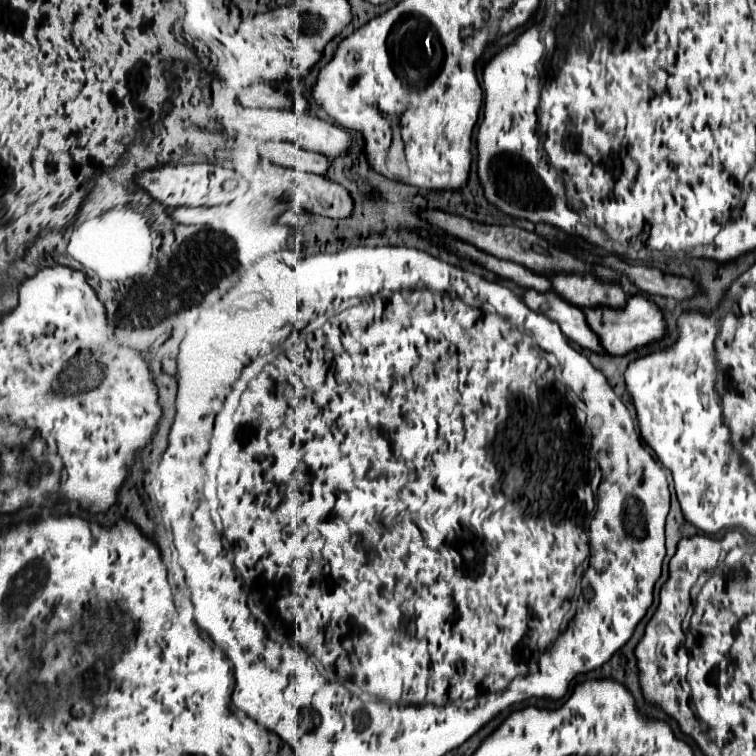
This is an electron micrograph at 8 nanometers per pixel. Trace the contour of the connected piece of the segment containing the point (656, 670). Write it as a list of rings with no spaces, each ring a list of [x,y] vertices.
[[[694,536],[694,538],[682,538],[678,542],[678,550],[676,550],[676,554],[670,560],[670,578],[666,580],[666,584],[660,590],[660,604],[658,604],[654,616],[650,618],[650,622],[646,624],[644,638],[640,640],[640,644],[634,650],[636,658],[638,658],[640,684],[642,684],[644,696],[652,704],[662,706],[662,710],[666,714],[676,718],[680,728],[682,728],[682,732],[692,736],[704,752],[708,748],[708,734],[700,728],[700,724],[696,722],[694,712],[690,710],[688,688],[684,686],[686,682],[680,680],[680,676],[676,674],[676,666],[674,664],[676,664],[676,652],[680,648],[680,642],[684,642],[684,632],[680,630],[680,624],[682,624],[687,610],[692,604],[690,590],[696,584],[698,576],[704,574],[704,572],[714,570],[716,564],[728,552],[730,552],[728,550],[728,538],[714,540],[710,536]]]

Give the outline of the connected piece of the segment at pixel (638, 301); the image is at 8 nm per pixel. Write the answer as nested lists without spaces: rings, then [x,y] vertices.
[[[628,296],[626,304],[622,308],[612,308],[612,306],[594,306],[594,308],[580,308],[588,320],[588,326],[592,328],[592,332],[598,336],[600,346],[604,348],[604,352],[612,354],[612,356],[622,356],[634,348],[652,344],[662,340],[662,336],[666,334],[666,326],[662,320],[662,312],[660,308],[646,300],[644,296]]]

